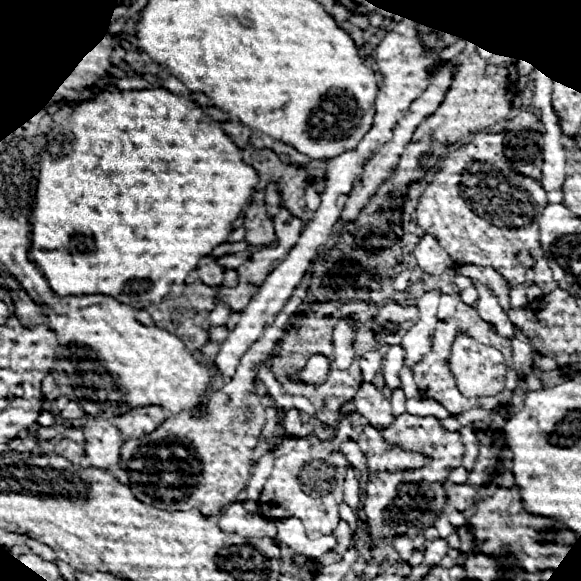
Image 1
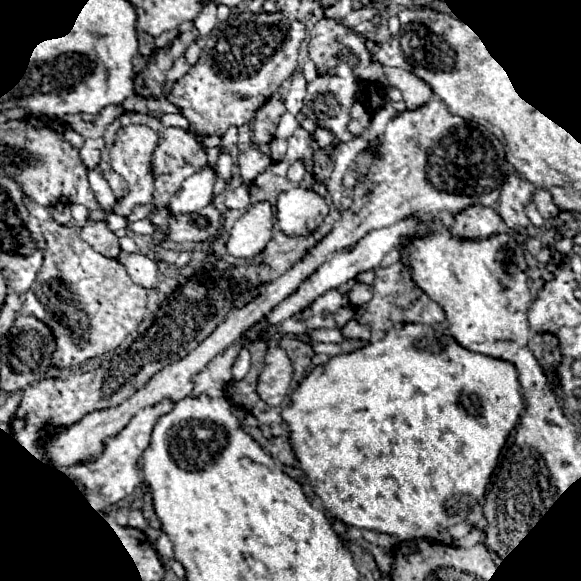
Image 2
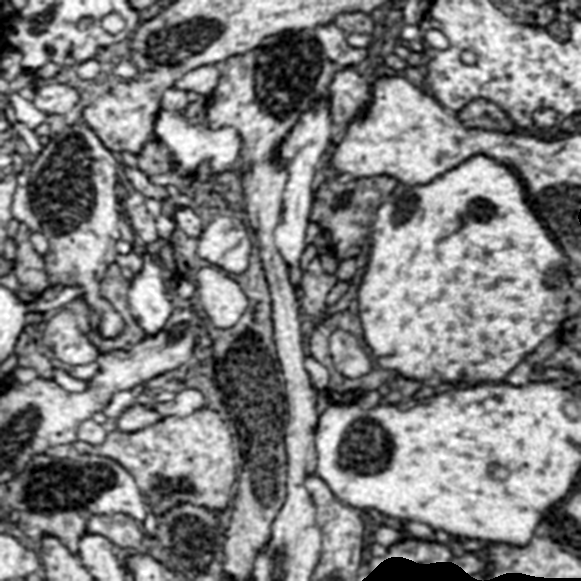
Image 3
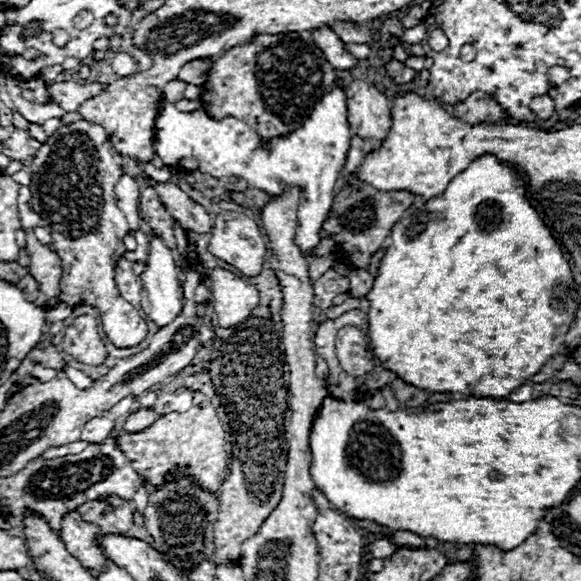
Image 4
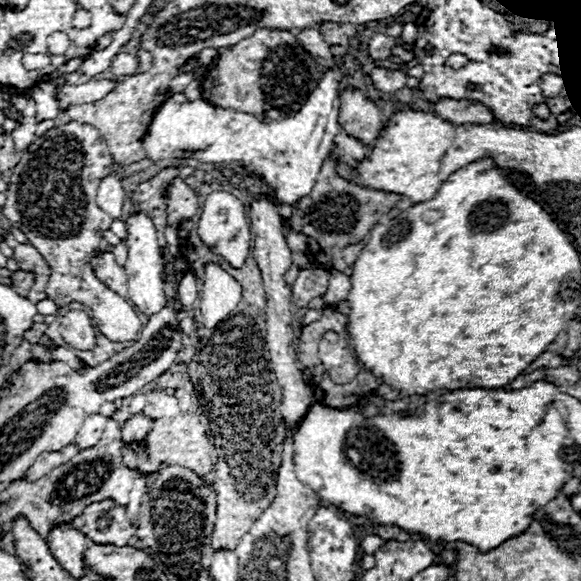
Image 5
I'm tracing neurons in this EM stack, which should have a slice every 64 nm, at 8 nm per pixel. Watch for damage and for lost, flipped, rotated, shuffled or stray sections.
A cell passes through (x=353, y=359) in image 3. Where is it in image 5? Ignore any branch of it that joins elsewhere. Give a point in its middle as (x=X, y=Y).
(x=335, y=356)

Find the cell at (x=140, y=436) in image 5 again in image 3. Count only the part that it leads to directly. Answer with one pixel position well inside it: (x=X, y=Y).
(x=137, y=417)

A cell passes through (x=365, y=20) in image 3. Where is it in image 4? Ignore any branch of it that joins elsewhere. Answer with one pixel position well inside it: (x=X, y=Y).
(x=348, y=32)

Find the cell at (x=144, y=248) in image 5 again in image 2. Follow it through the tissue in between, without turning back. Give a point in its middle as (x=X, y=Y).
(x=196, y=194)

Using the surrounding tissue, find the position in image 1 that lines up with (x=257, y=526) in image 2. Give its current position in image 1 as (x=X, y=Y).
(x=247, y=57)

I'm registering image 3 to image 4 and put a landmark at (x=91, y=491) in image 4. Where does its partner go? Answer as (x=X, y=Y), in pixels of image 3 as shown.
(x=99, y=497)

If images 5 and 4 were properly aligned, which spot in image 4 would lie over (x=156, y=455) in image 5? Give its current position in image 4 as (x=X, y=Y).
(x=164, y=450)

